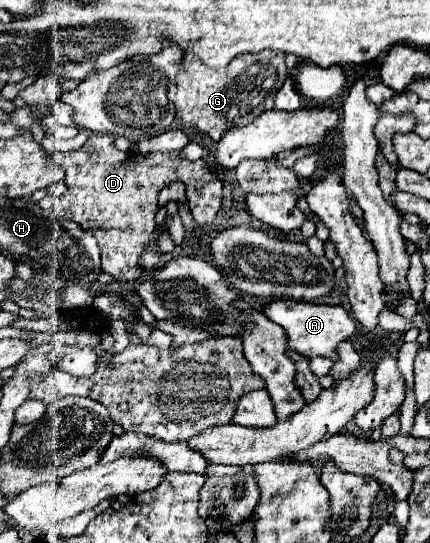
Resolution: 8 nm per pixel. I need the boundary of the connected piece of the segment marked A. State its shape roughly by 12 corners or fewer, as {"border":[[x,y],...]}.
{"border":[[274,300],[262,312],[304,358],[336,360],[356,322],[342,306]]}

